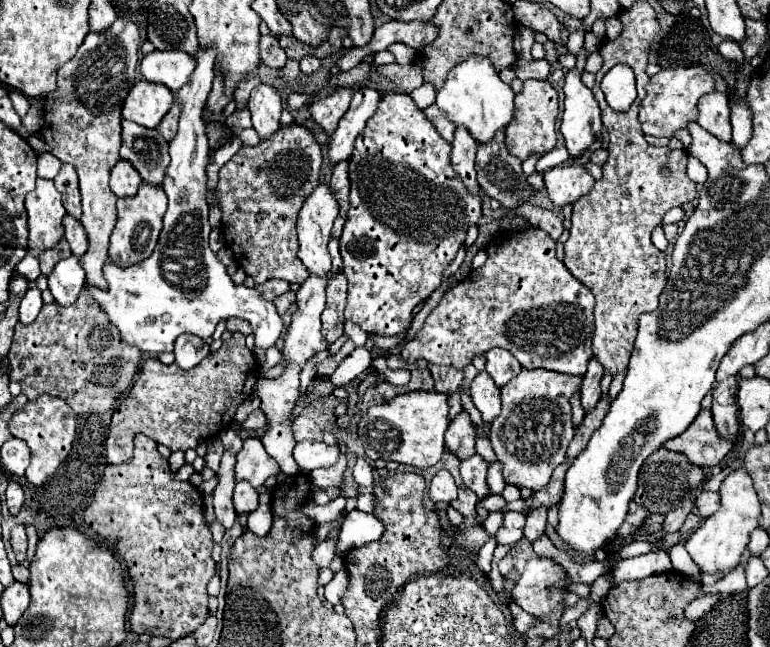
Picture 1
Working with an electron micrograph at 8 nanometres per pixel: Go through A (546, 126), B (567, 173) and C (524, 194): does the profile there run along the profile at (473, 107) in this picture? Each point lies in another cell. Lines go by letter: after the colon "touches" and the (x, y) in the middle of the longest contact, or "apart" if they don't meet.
A: touches (514, 111)
B: apart
C: touches (491, 137)

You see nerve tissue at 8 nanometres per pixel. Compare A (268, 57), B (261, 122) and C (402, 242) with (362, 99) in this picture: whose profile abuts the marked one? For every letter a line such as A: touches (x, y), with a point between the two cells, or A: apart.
A: apart
B: apart
C: touches (363, 127)

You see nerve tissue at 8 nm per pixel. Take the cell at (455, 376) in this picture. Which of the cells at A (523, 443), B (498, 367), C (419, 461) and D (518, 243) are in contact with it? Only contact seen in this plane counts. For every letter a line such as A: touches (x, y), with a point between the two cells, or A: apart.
A: apart
B: apart
C: touches (442, 392)
D: touches (445, 365)

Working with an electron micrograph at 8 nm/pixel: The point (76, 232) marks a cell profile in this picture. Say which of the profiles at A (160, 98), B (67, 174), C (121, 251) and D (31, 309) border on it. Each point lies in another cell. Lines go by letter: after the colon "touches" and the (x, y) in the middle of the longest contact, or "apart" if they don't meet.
A: apart
B: touches (72, 216)
C: apart
D: apart

